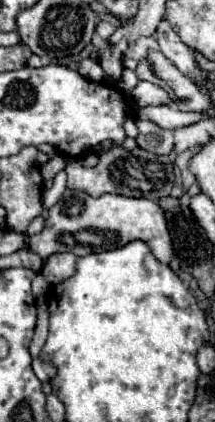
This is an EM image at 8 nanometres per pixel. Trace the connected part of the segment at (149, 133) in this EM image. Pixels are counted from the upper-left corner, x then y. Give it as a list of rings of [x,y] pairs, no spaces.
[[[133,115],[133,121],[139,127],[139,135],[137,135],[137,145],[145,151],[157,153],[157,155],[167,155],[173,151],[173,131],[161,129],[151,121],[141,121]]]

